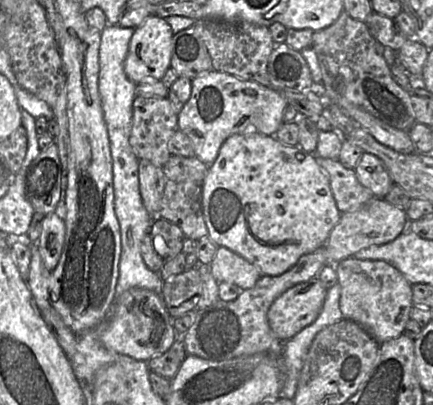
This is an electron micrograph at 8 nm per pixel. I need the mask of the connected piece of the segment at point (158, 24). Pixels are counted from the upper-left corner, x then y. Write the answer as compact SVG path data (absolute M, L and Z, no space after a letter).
M147 17L130 39L124 62L126 76L136 85L144 80L161 80L170 67L173 35L164 18Z

